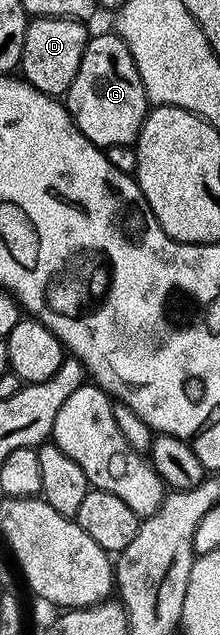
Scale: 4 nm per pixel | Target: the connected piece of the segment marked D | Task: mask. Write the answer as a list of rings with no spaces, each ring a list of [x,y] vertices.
[[[38,17],[29,20],[26,39],[23,40],[23,55],[18,66],[24,80],[51,97],[59,98],[67,94],[68,85],[78,71],[78,63],[82,63],[86,44],[84,29],[81,22],[62,17]]]

